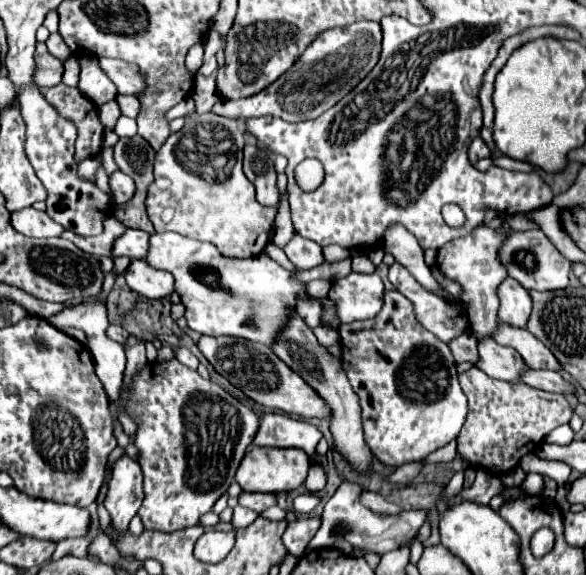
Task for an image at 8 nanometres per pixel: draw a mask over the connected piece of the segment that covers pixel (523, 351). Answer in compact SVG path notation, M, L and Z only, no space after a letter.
M501 324L501 332L497 332L493 340L503 346L515 348L525 364L529 364L529 368L533 370L561 370L561 364L557 362L553 352L525 328L509 328L509 324Z

